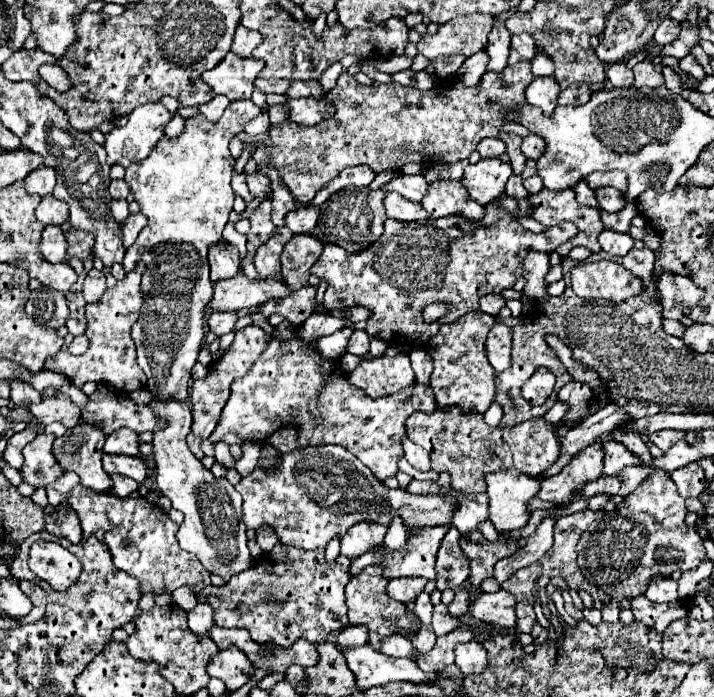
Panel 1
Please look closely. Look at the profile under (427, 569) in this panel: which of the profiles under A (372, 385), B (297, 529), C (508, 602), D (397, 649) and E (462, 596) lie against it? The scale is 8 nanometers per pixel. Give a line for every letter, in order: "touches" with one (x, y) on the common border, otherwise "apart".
A: apart
B: touches (429, 526)
C: apart
D: apart
E: apart

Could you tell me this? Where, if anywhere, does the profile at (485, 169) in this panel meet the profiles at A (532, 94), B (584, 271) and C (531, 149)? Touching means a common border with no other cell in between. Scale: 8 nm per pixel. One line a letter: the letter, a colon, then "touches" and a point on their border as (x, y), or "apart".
A: apart
B: apart
C: apart

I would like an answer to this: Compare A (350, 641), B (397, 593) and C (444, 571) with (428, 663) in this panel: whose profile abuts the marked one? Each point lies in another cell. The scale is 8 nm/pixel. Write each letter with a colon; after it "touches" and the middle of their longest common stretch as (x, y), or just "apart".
A: apart
B: apart
C: apart

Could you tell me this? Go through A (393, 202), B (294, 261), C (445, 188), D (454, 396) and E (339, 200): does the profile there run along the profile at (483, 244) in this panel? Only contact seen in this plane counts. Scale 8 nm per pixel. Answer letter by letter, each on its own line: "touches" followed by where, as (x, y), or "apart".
A: touches (406, 221)
B: touches (317, 259)
C: touches (457, 215)
D: touches (448, 322)
E: touches (364, 249)

